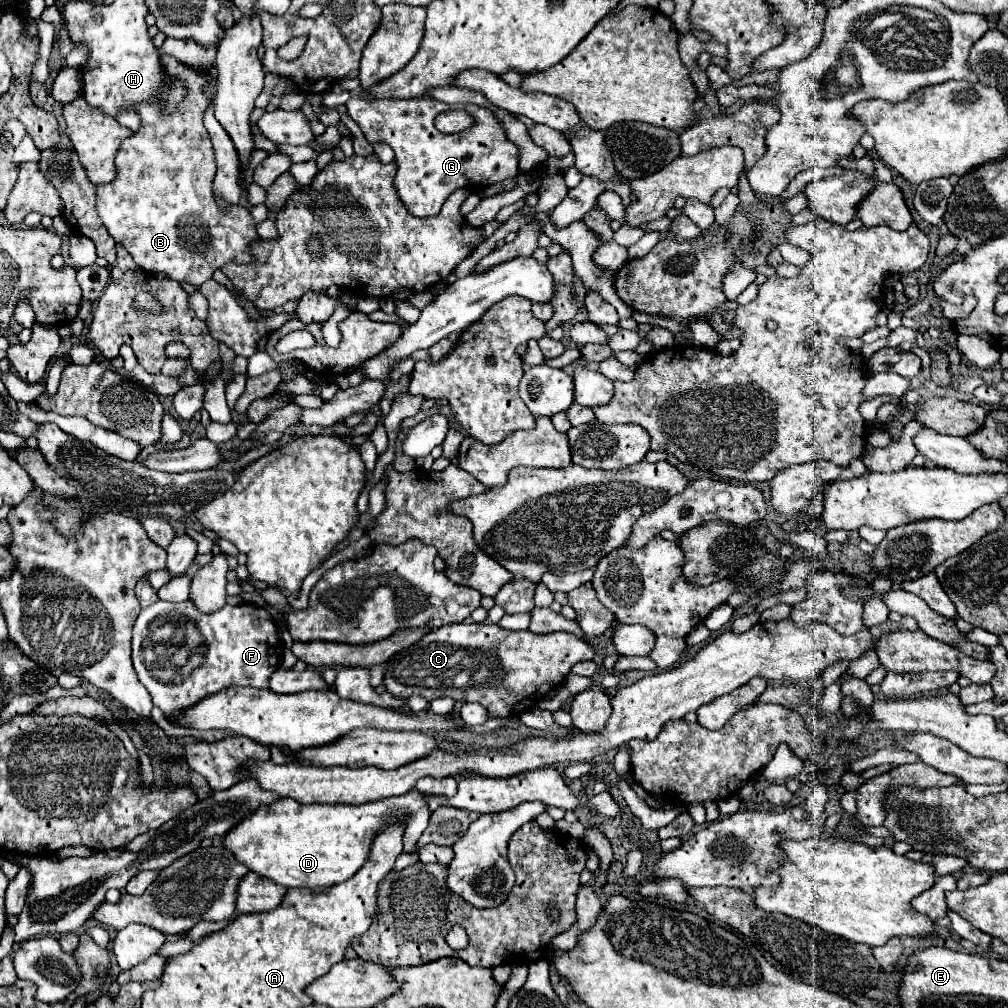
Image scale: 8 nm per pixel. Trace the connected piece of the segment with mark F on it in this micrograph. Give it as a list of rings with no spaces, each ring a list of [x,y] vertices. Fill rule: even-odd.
[[[191,600],[185,602],[155,602],[139,612],[133,626],[133,666],[141,684],[149,690],[153,704],[163,710],[165,716],[175,714],[203,700],[205,696],[223,690],[227,686],[255,686],[267,688],[269,676],[279,668],[281,638],[269,612],[255,604],[225,604],[213,614],[201,614]]]

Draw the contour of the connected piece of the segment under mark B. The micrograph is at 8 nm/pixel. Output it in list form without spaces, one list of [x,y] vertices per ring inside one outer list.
[[[163,56],[163,66],[169,72],[175,72],[187,84],[187,96],[171,116],[163,118],[159,114],[157,104],[143,102],[137,106],[137,114],[141,116],[141,128],[129,136],[115,156],[117,176],[109,184],[97,186],[97,212],[109,234],[127,248],[133,256],[135,264],[145,272],[165,272],[171,280],[189,282],[193,286],[201,286],[211,280],[217,268],[223,268],[227,262],[249,262],[247,246],[255,242],[259,236],[255,232],[255,222],[247,208],[235,206],[229,214],[221,214],[213,200],[213,176],[215,176],[215,158],[209,134],[203,126],[203,112],[207,104],[215,96],[215,72],[209,74],[209,86],[205,88],[205,74],[199,74],[183,64],[179,64],[171,56]]]

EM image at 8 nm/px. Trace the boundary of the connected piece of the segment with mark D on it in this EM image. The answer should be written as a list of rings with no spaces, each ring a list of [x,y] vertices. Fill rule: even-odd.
[[[415,788],[409,790],[403,796],[393,796],[369,804],[359,804],[359,806],[329,806],[329,804],[299,804],[293,798],[281,798],[273,804],[259,806],[255,812],[251,812],[245,820],[241,820],[233,830],[229,830],[223,836],[223,848],[227,848],[241,864],[245,864],[249,870],[253,870],[259,876],[267,876],[269,880],[287,886],[287,888],[329,888],[333,884],[339,884],[347,878],[351,878],[367,860],[369,856],[369,846],[373,842],[373,836],[391,820],[405,820],[405,852],[415,850],[417,838],[423,834],[427,828],[431,810],[425,800],[425,794],[419,794]]]

